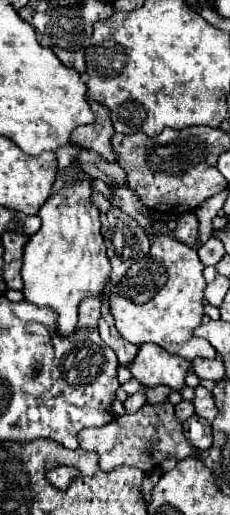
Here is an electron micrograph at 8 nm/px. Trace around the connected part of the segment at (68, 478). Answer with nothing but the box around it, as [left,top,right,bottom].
[46,466,80,490]

